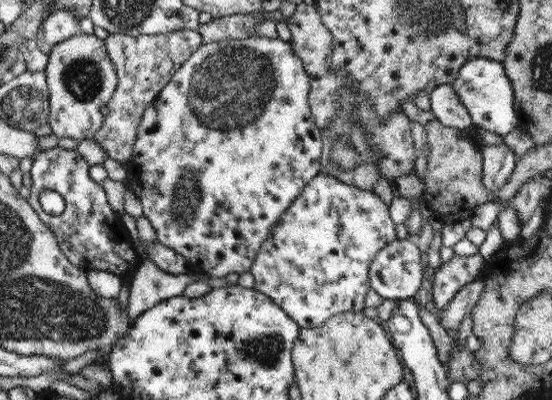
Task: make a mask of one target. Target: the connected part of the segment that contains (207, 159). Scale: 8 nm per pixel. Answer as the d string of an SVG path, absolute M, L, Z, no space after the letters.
M258 36L223 40L202 45L195 50L143 112L133 146L127 183L129 189L133 190L141 200L143 216L149 219L155 229L157 241L179 255L183 255L188 261L191 272L225 278L229 273L240 274L250 271L258 249L268 239L268 233L271 233L273 225L279 221L303 188L320 174L320 159L324 143L321 141L322 131L317 127L308 104L310 87L309 74L305 71L301 58L294 52L290 41Z

